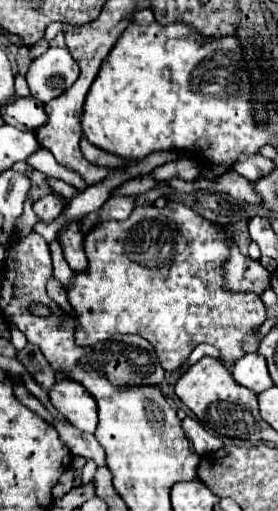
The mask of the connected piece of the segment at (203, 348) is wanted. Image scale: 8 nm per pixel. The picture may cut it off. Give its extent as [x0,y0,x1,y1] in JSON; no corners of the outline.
[185,345,221,367]

